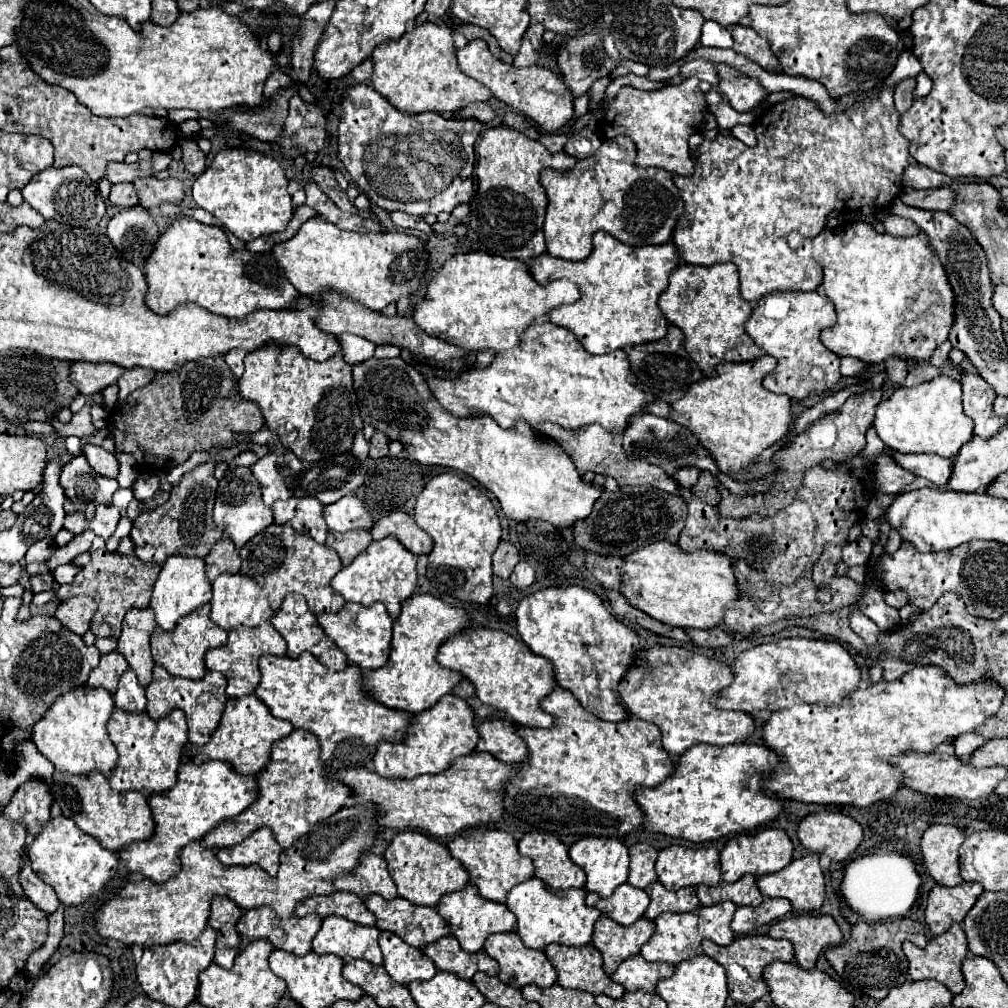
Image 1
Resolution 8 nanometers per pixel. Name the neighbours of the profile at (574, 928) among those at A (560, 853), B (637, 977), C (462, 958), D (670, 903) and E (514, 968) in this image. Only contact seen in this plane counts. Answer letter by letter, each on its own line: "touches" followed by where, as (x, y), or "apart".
A: touches (554, 887)
B: apart
C: apart
D: apart
E: touches (525, 944)

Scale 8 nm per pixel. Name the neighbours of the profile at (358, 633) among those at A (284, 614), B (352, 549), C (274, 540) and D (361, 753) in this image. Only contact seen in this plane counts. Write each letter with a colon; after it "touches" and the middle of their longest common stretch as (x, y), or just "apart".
A: touches (331, 638)
B: apart
C: touches (332, 612)
D: touches (356, 665)

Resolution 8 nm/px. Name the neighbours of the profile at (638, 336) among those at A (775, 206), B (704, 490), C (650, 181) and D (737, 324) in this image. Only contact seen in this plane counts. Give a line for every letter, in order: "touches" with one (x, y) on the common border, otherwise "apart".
A: touches (677, 248)
B: apart
C: touches (612, 236)
D: touches (663, 292)

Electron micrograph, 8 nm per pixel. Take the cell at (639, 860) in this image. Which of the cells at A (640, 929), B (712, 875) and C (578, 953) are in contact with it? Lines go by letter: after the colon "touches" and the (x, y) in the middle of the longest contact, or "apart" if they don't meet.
A: apart
B: touches (654, 866)
C: apart

